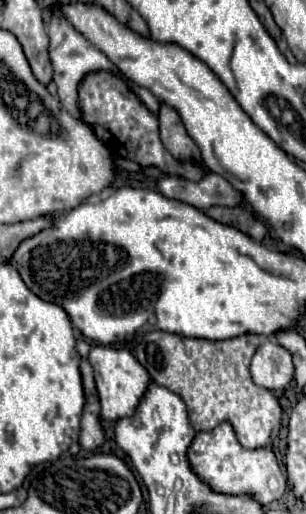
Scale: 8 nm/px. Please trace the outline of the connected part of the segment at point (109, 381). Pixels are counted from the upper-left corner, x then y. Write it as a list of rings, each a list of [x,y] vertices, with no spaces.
[[[92,346],[88,362],[94,370],[94,380],[100,396],[100,406],[102,406],[100,416],[104,420],[118,420],[132,416],[150,384],[150,376],[144,370],[144,366],[126,348],[110,348],[110,346]]]

